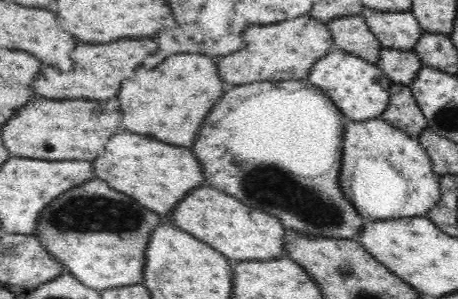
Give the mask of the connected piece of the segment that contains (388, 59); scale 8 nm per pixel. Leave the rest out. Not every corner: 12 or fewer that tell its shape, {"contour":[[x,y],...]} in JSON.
{"contour":[[383,47],[375,63],[409,86],[423,63],[416,51]]}

